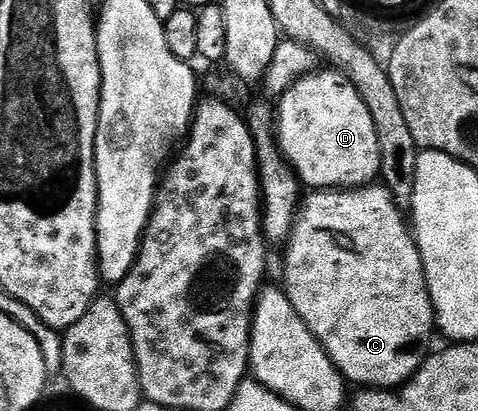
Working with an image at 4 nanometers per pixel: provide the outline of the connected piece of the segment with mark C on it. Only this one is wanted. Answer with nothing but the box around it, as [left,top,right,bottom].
[281,185,437,389]

